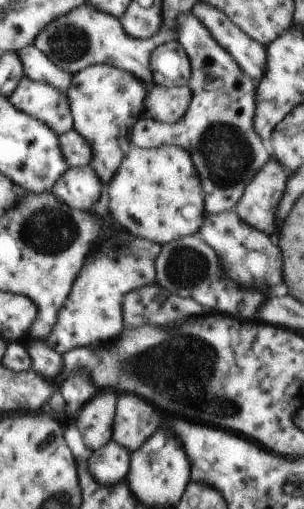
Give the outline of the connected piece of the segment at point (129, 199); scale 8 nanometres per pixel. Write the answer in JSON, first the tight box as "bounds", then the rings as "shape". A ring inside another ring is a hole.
{"bounds":[108,145,206,246],"shape":[[[176,145],[152,149],[130,146],[119,170],[108,185],[112,219],[128,233],[161,246],[186,235],[199,234],[206,215],[204,191],[192,157]]]}

